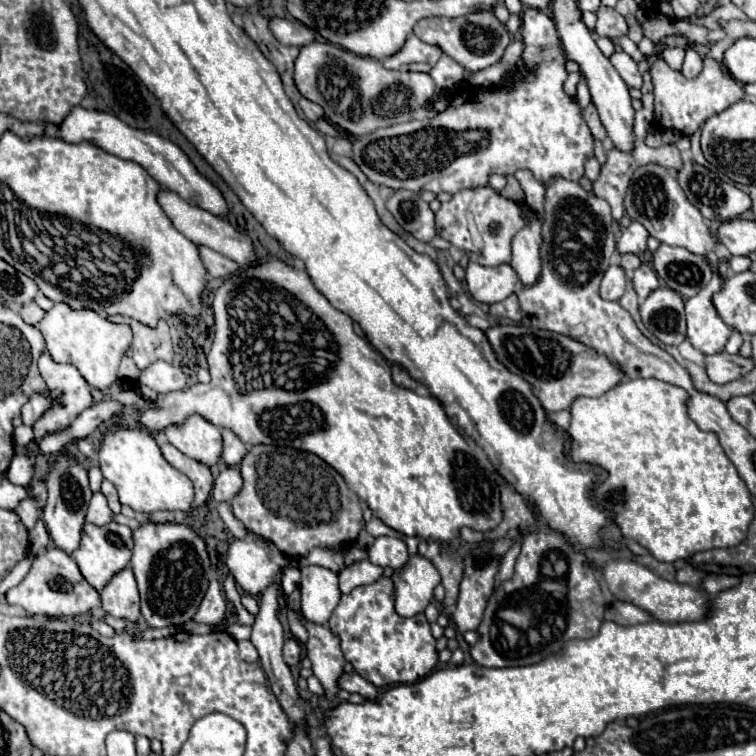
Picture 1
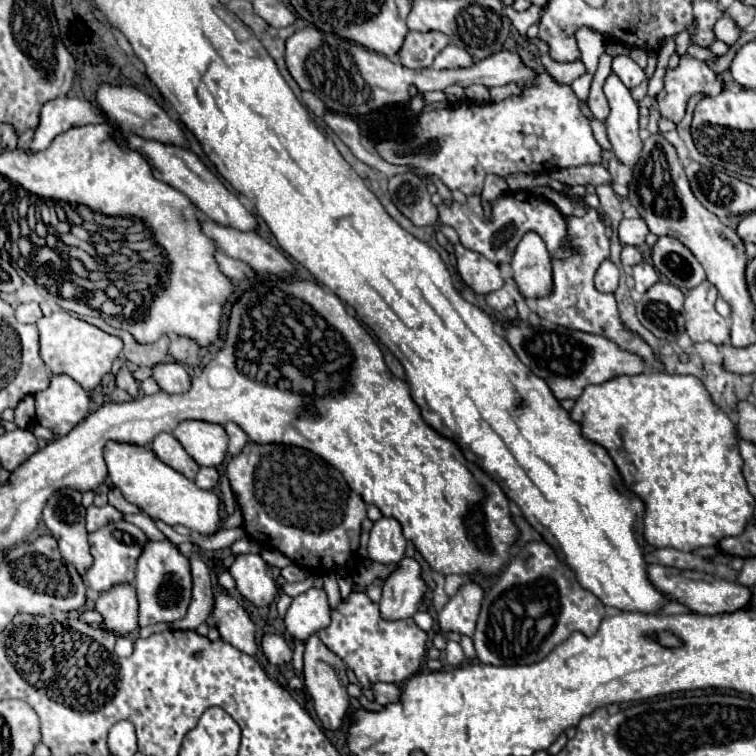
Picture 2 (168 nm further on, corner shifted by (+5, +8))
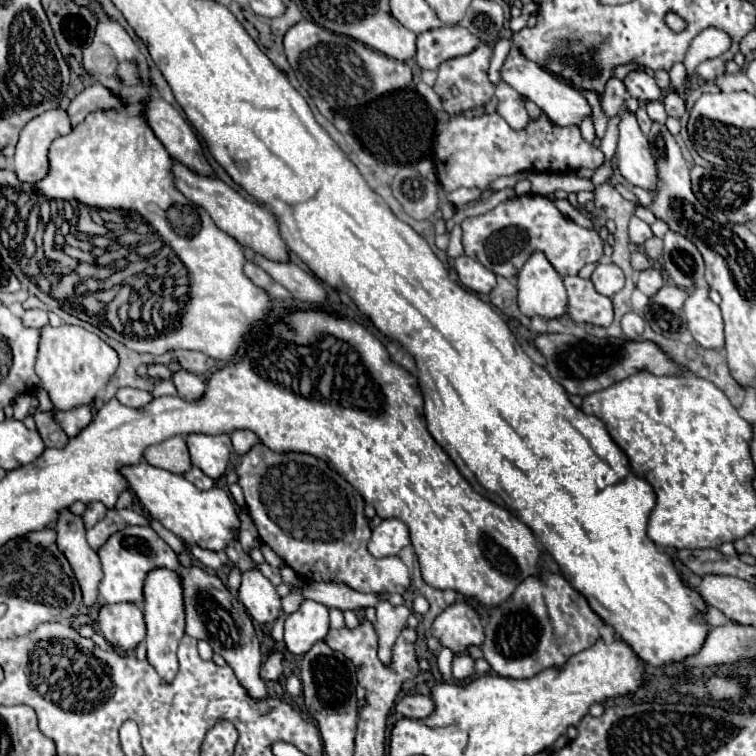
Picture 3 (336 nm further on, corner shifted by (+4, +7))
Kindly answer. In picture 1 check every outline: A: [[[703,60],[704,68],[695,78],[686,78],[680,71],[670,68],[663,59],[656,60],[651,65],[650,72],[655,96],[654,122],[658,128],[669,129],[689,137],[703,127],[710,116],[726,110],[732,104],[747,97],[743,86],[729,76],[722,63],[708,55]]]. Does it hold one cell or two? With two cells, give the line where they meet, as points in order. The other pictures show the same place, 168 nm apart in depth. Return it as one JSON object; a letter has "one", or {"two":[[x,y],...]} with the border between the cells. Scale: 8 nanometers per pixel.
{"A":"one"}

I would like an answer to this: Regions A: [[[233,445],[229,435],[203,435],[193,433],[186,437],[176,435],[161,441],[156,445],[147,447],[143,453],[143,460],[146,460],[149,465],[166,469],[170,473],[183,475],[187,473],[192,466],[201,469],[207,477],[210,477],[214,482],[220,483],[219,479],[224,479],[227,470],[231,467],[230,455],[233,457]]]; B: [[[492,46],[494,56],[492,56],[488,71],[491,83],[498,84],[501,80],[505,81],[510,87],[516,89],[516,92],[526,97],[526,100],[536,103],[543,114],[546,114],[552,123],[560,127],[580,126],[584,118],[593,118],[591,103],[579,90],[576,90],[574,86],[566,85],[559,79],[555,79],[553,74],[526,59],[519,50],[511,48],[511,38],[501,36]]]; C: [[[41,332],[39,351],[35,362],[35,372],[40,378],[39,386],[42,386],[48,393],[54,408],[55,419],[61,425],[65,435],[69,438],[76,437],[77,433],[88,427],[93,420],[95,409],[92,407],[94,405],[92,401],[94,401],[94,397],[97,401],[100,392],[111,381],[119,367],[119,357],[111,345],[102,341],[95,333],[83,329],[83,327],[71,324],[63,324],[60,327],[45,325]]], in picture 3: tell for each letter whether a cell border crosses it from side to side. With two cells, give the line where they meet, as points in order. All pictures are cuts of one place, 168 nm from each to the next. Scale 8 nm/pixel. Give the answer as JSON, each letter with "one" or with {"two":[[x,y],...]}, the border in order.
{"A":{"two":[[185,437],[190,462],[193,465]]},"B":{"two":[[510,47],[500,69],[502,79]]},"C":{"two":[[91,406],[82,404],[71,409],[54,410]]}}

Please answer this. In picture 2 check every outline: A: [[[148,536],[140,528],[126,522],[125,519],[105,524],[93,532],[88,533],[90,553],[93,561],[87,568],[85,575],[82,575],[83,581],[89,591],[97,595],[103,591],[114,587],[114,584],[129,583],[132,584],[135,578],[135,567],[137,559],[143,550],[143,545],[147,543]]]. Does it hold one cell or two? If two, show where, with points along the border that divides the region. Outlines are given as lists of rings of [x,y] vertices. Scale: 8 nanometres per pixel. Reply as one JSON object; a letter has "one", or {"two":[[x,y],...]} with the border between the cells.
{"A":"one"}

